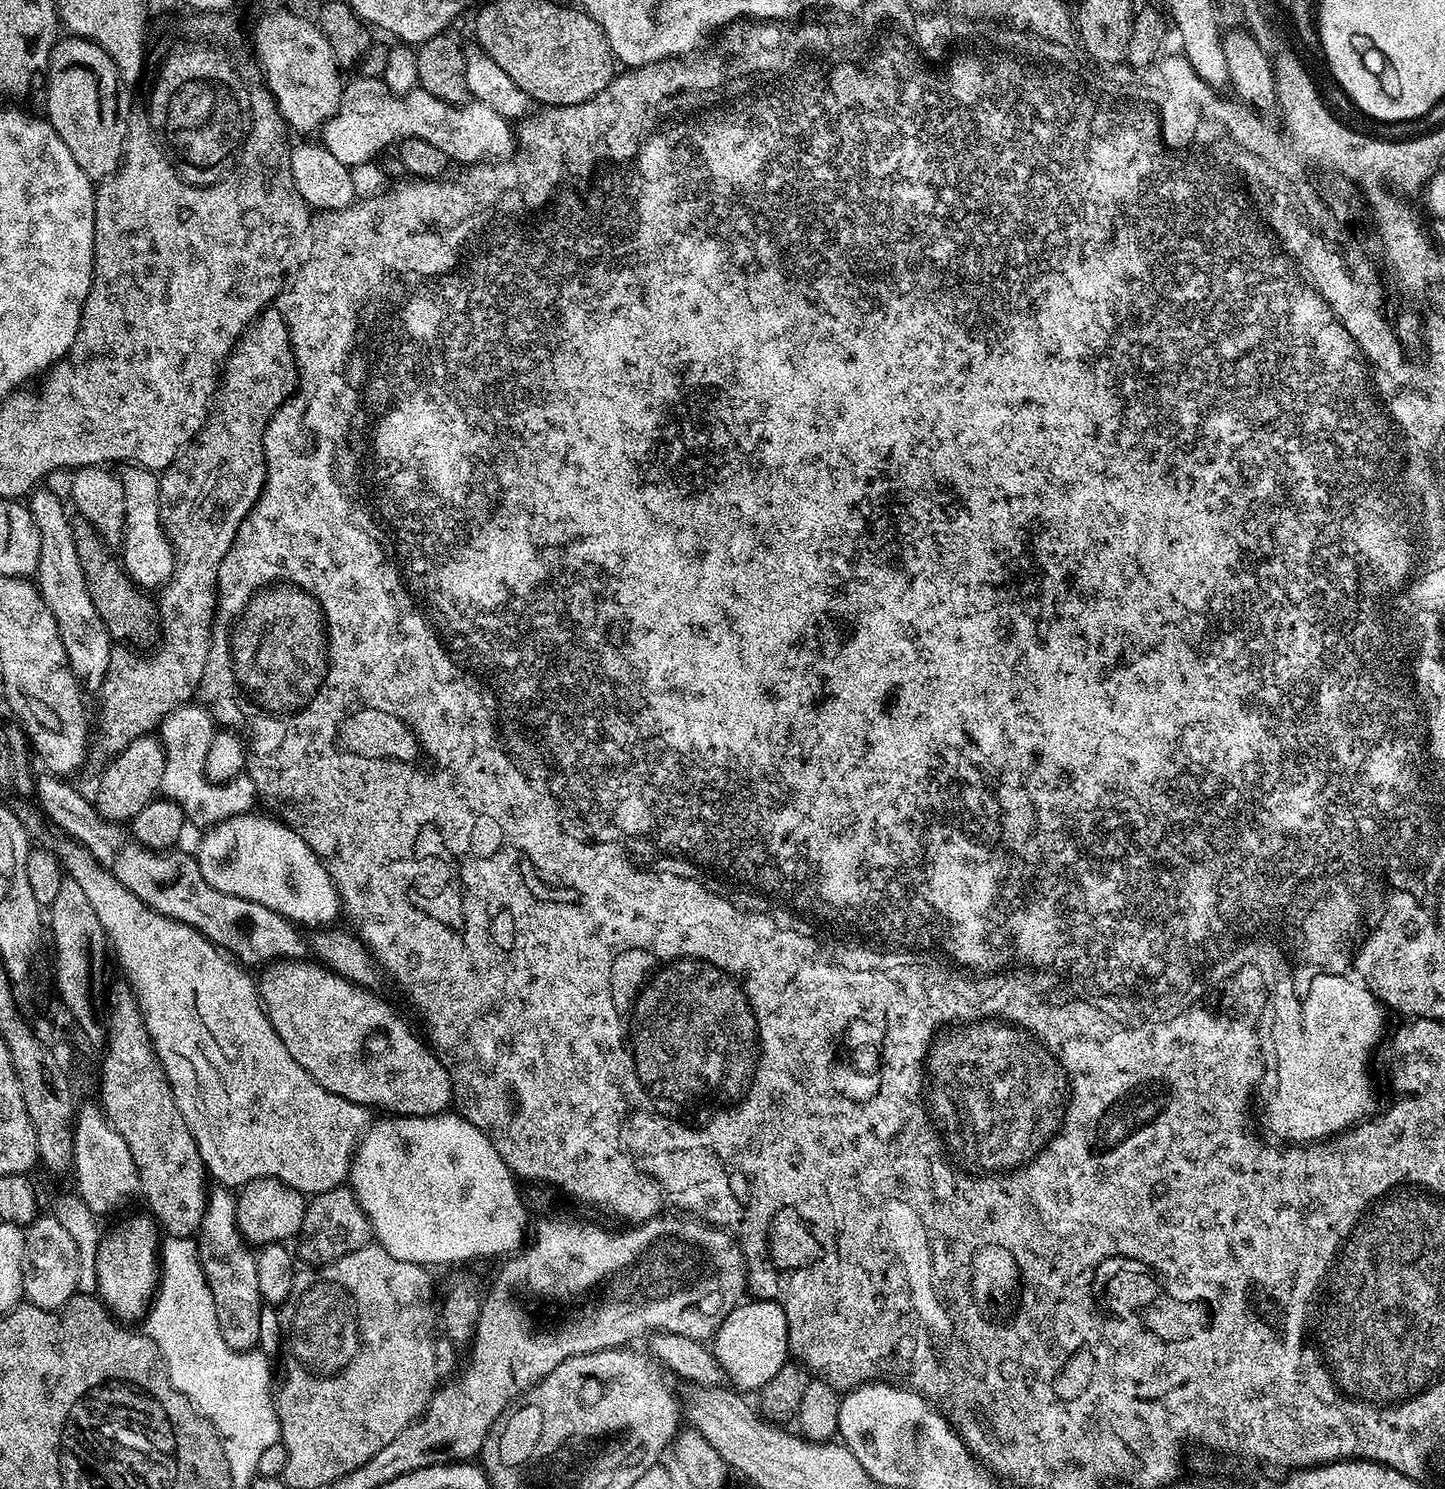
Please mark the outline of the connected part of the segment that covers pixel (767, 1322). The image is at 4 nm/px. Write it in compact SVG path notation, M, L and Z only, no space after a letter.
M752 1298L741 1302L720 1323L720 1329L716 1331L710 1347L720 1364L721 1373L727 1379L729 1376L737 1384L733 1384L737 1389L755 1393L764 1388L766 1382L770 1382L770 1378L774 1378L774 1374L778 1374L784 1364L789 1363L786 1314L774 1300Z

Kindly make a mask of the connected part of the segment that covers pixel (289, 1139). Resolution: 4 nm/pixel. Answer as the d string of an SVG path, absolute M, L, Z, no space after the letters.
M60 838L56 848L54 847L54 855L66 873L67 879L78 882L78 886L82 886L83 893L90 901L90 907L94 909L94 914L98 914L98 922L102 922L102 930L110 943L111 951L114 956L116 952L116 960L120 963L121 970L124 971L123 979L136 995L148 1037L152 1039L152 1048L156 1052L156 1057L160 1059L166 1078L170 1082L174 1102L178 1102L178 1110L182 1114L186 1126L192 1132L207 1175L217 1185L227 1186L232 1190L239 1189L256 1179L278 1179L286 1186L293 1187L294 1190L305 1194L317 1194L341 1187L347 1181L348 1171L352 1169L352 1154L356 1150L356 1145L373 1123L374 1116L371 1116L373 1113L370 1111L369 1105L355 1104L338 1094L330 1094L330 1090L318 1086L318 1082L314 1082L314 1078L310 1078L310 1074L306 1074L306 1070L302 1070L302 1066L298 1066L298 1062L294 1062L294 1058L290 1058L290 1050L286 1050L286 1046L282 1046L282 1038L278 1038L278 1034L272 1029L272 1024L268 1020L267 1012L264 1011L257 981L253 977L251 980L244 973L247 971L235 959L229 958L216 945L210 943L199 930L192 928L189 924L183 924L181 920L166 918L153 908L145 906L135 892L126 890L126 886L122 886L122 882L118 882L118 878L114 878L111 870L99 864L94 858L94 854L90 854L90 850L86 850L75 840Z

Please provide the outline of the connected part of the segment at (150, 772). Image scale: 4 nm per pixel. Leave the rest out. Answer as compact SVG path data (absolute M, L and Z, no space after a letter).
M149 734L134 738L130 746L111 757L104 768L100 781L96 784L94 807L106 820L130 822L160 792L160 779L163 774L164 748L155 735Z

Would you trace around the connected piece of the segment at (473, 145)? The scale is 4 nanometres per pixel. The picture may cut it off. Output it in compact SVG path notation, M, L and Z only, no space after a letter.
M357 75L355 77L356 80L348 80L344 86L344 93L342 94L342 98L340 99L340 111L336 113L335 116L331 116L331 118L325 122L324 127L322 129L322 144L326 148L326 150L330 151L331 154L334 154L335 158L338 158L339 162L342 162L346 165L346 167L352 169L359 164L366 163L368 161L375 161L377 159L379 152L383 150L383 148L388 148L395 145L397 142L406 140L406 139L424 139L426 142L431 144L431 146L438 147L439 150L442 150L443 154L448 156L449 161L455 162L456 160L460 164L464 164L463 166L479 166L485 162L499 162L502 160L509 159L517 151L518 141L516 139L516 134L513 128L513 125L509 123L509 121L504 120L502 118L502 114L498 114L498 110L493 110L491 106L486 106L485 104L478 104L475 102L465 102L462 104L448 104L442 98L438 98L434 94L430 94L425 88L415 87L412 91L408 92L404 96L397 96L396 93L391 92L388 89L388 86L383 78L378 76L361 76Z

